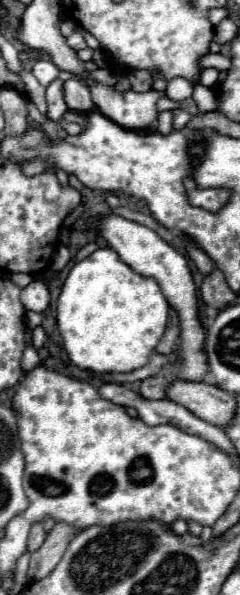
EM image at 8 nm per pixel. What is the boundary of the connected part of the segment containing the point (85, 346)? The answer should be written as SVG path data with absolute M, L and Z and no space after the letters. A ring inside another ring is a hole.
M105 247L75 263L57 301L57 327L73 365L95 373L129 373L143 367L163 337L169 303L153 277L143 277Z

